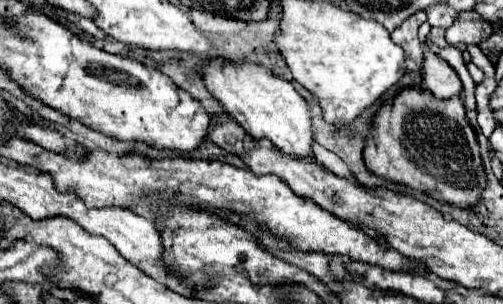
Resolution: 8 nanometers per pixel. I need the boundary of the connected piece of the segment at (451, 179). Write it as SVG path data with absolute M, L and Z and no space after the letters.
M407 88L401 90L391 104L379 108L373 126L363 158L365 166L375 176L425 192L457 208L473 208L481 202L481 192L487 186L487 172L481 162L475 130L459 98L443 102L433 98L429 90Z

